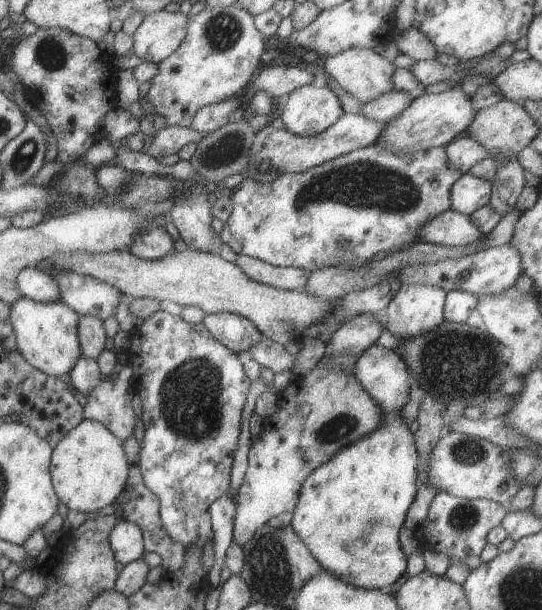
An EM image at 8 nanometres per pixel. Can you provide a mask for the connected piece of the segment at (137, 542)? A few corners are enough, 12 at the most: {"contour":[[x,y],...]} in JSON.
{"contour":[[119,516],[110,532],[124,566],[145,554],[142,530]]}

